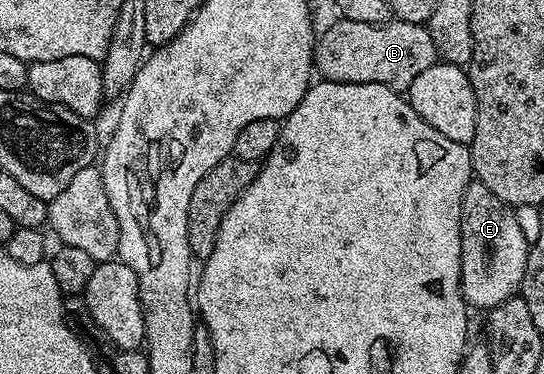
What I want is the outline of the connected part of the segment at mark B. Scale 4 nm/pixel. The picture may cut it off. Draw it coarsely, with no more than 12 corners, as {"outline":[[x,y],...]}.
{"outline":[[343,17],[312,65],[329,83],[407,92],[438,62],[425,24]]}

